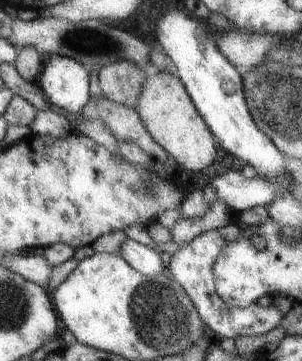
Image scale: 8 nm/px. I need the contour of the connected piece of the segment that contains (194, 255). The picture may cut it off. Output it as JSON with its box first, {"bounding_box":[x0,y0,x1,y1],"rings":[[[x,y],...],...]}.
{"bounding_box":[165,229,283,339],"rings":[[[209,229],[188,243],[179,246],[179,250],[176,250],[170,256],[165,272],[174,281],[177,281],[179,286],[183,287],[185,294],[191,300],[203,324],[220,338],[234,339],[238,336],[265,334],[273,327],[276,327],[283,317],[273,303],[261,306],[255,302],[245,307],[229,307],[216,293],[211,274],[211,264],[215,262],[217,254],[223,250],[225,244],[227,242],[219,236],[219,230]]]}

